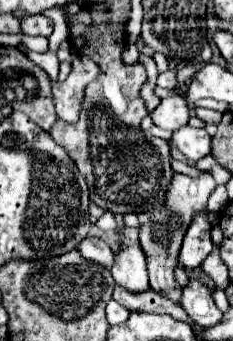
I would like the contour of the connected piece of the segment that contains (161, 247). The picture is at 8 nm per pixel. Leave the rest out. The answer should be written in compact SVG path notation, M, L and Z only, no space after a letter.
M174 175L172 187L168 189L168 199L164 203L164 211L156 211L150 215L150 223L140 229L140 245L146 253L148 261L148 273L150 273L150 287L152 291L172 299L174 303L180 303L182 291L178 281L174 279L174 267L176 267L176 257L180 251L182 237L188 229L188 223L196 211L206 209L206 201L210 193L214 191L216 181L212 175L200 175L196 179L186 177L186 175Z

